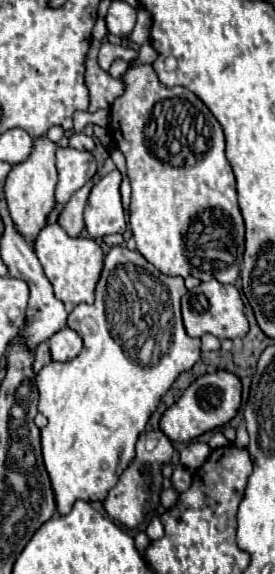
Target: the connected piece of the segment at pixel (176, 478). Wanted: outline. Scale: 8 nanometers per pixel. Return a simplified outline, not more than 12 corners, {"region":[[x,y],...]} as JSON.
{"region":[[182,467],[174,469],[172,483],[178,493],[192,485],[192,471]]}

